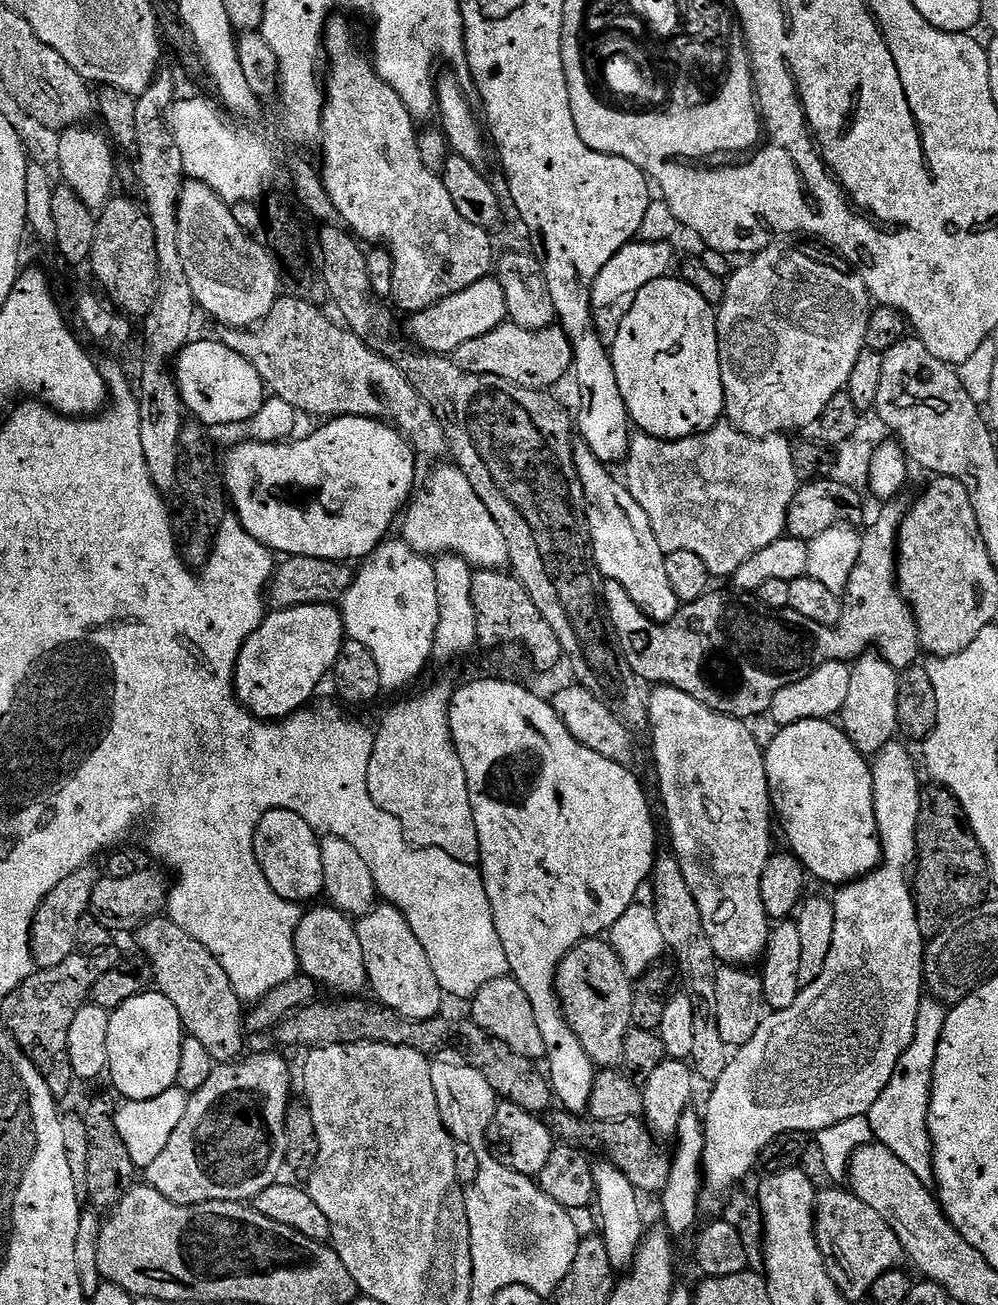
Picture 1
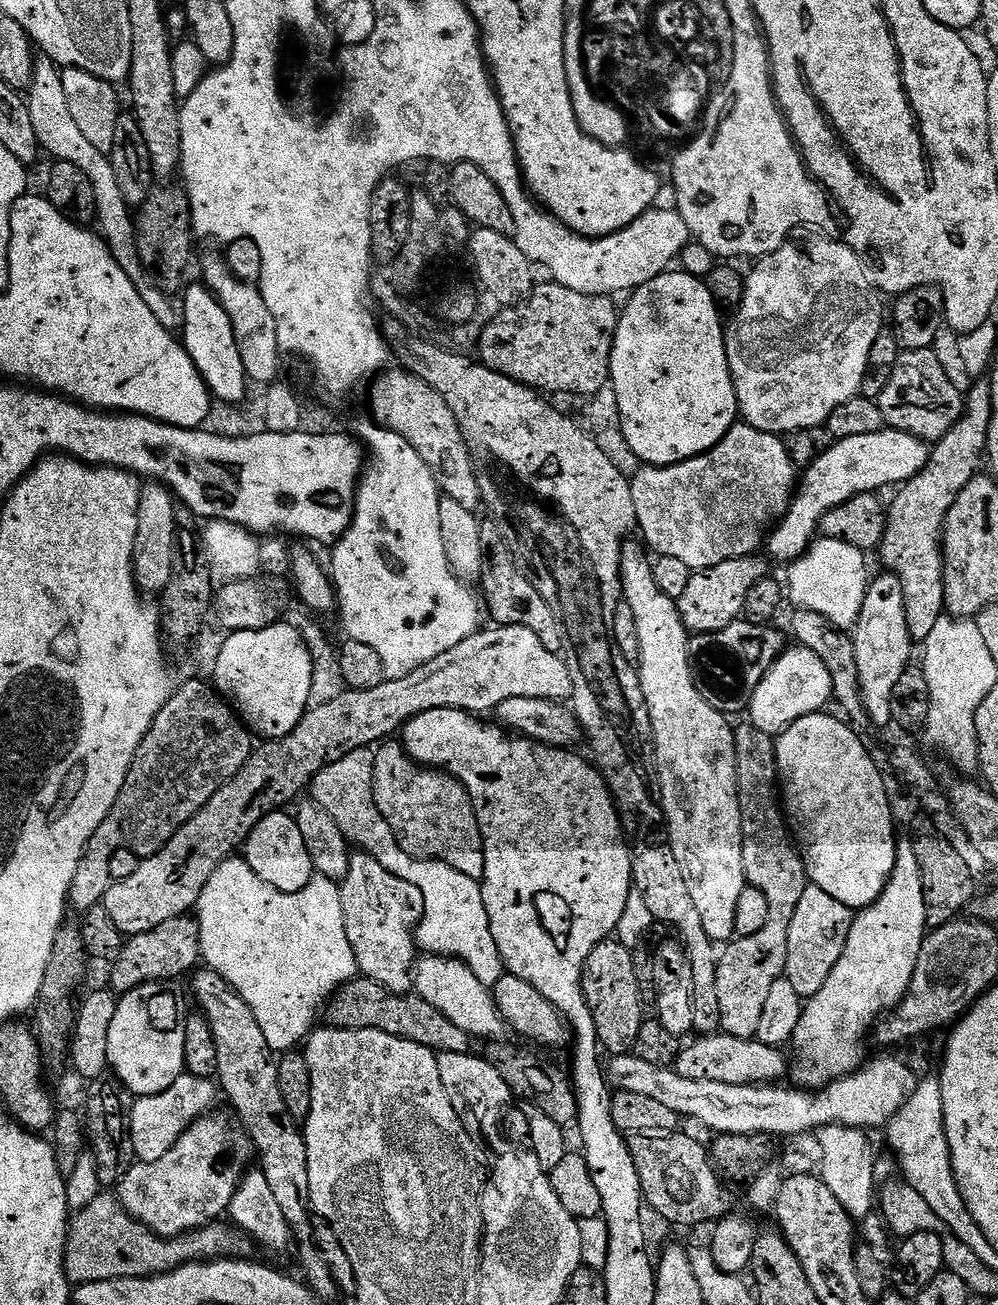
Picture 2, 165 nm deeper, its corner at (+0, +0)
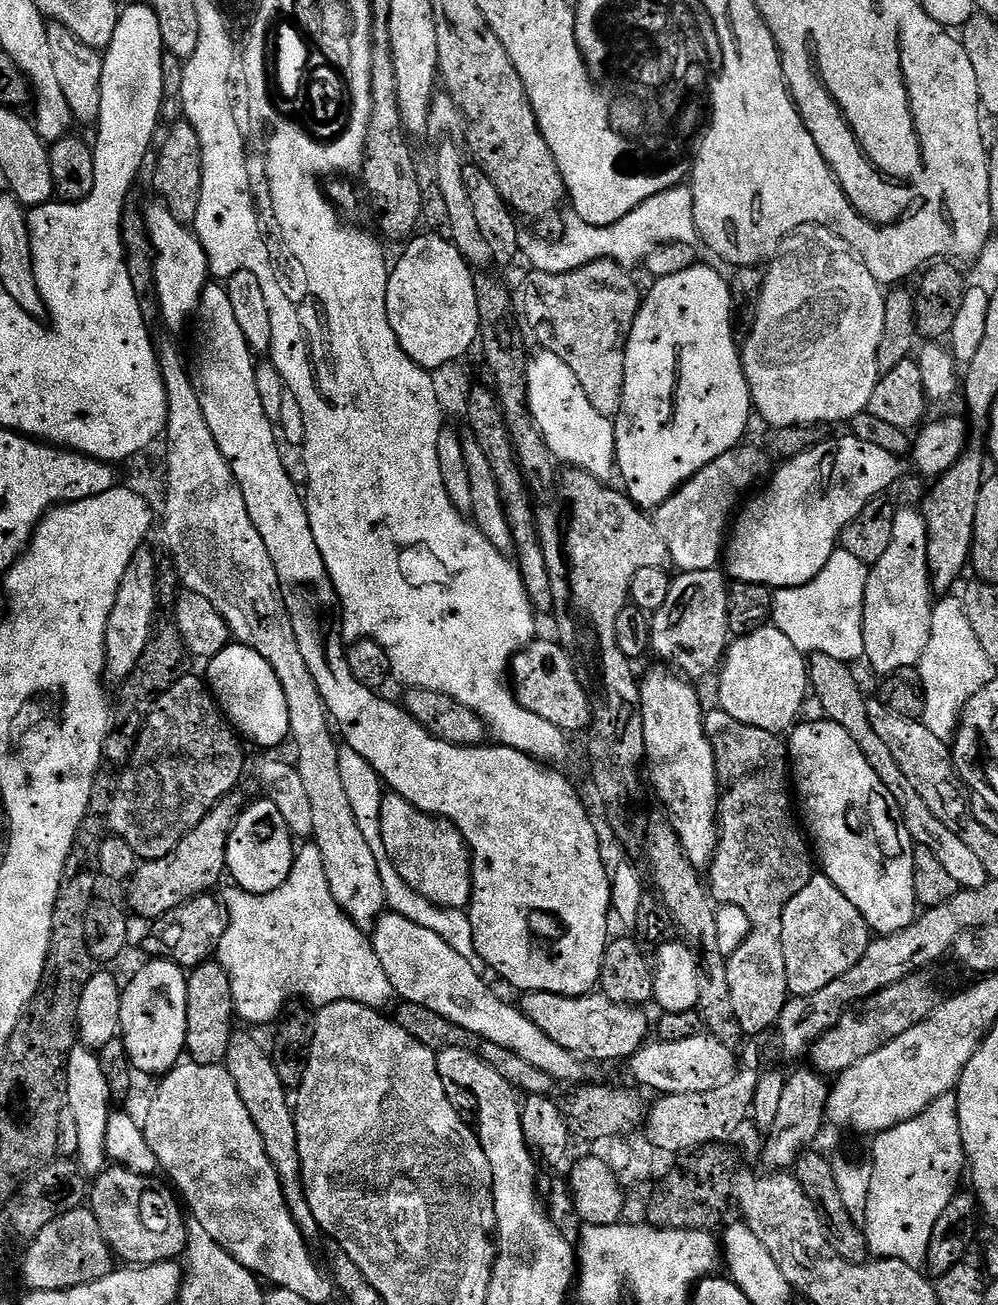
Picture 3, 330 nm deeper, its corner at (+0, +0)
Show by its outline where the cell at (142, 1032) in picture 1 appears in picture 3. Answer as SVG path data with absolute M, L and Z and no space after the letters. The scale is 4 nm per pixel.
M152 958L147 962L149 964L129 984L123 985L120 1036L128 1051L128 1060L137 1073L167 1074L181 1063L186 1052L188 977L185 969L169 960Z

